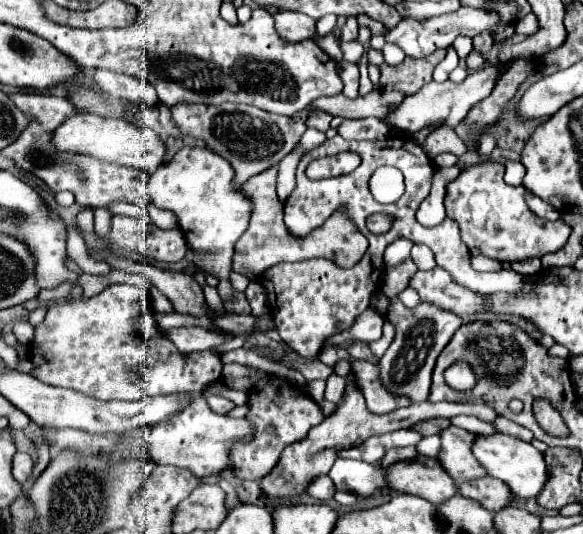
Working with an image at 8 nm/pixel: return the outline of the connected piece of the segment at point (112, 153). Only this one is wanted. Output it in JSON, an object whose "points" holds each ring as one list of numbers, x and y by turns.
{"points":[[77,114,77,116,65,120,53,132,51,146,61,152,95,156,103,162,129,166,129,168,141,168,147,174,155,172,155,168,163,162,163,156,165,156,165,146,153,130,137,126,133,122,129,124,127,120,111,120,111,118,91,116,91,114]]}

